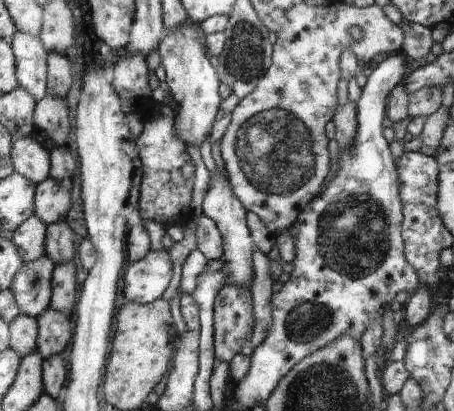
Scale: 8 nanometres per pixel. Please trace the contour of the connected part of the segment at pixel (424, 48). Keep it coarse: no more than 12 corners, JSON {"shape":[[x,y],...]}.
{"shape":[[399,23],[401,52],[425,63],[433,45],[432,28],[419,23]]}

